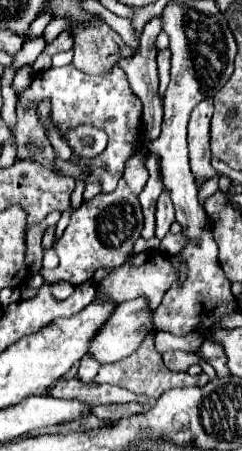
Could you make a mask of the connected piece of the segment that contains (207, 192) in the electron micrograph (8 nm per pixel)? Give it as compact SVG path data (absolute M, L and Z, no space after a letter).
M214 176L210 178L207 182L205 182L198 192L198 200L201 206L203 206L204 200L206 197L214 194L218 188L218 176Z

